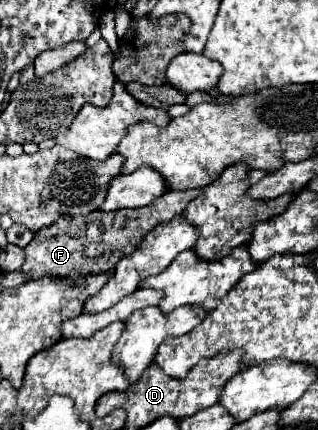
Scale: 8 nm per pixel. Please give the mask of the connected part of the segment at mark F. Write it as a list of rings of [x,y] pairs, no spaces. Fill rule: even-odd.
[[[201,190],[187,192],[165,192],[151,204],[143,208],[127,208],[119,212],[89,212],[87,216],[61,216],[55,224],[35,232],[33,240],[25,246],[25,262],[21,266],[21,274],[29,276],[29,280],[39,280],[43,276],[53,278],[75,278],[101,274],[115,268],[115,264],[135,252],[139,248],[145,232],[151,232],[157,224],[165,220],[173,220],[177,214],[185,210],[185,206],[199,196]]]

